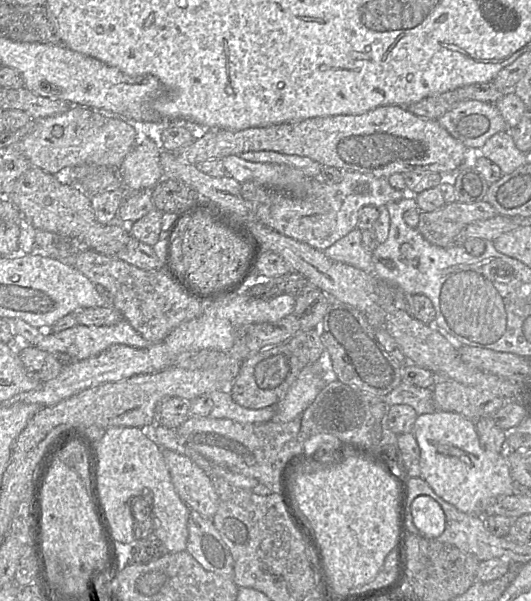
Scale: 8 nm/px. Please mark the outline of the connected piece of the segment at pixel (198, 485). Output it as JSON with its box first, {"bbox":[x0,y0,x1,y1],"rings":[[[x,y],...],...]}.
{"bbox":[162,449,220,520],"rings":[[[162,449],[172,484],[181,500],[207,519],[212,520],[220,499],[210,480],[197,464],[185,455]]]}

